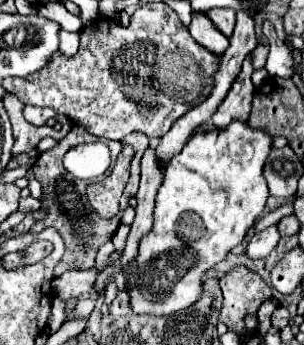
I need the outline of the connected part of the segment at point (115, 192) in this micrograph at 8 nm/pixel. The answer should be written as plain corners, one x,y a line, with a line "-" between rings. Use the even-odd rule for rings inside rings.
125,145
110,175
102,182
94,182
88,186
90,204
102,218
114,218
120,210
120,196
130,176
130,163
133,155
133,149

